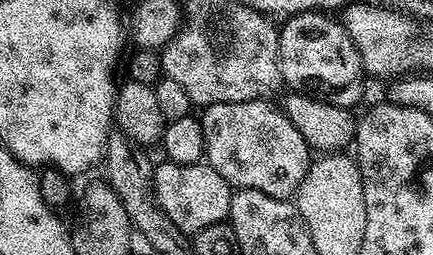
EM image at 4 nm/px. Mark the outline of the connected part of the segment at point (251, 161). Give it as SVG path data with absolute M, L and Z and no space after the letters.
M257 99L243 103L213 103L211 107L205 108L200 115L206 146L204 159L208 166L216 169L216 173L220 173L220 177L224 177L231 185L251 187L277 199L289 200L308 173L312 148L306 144L304 137L300 137L300 129L292 125L285 110L281 106L273 107L274 105L265 99Z

